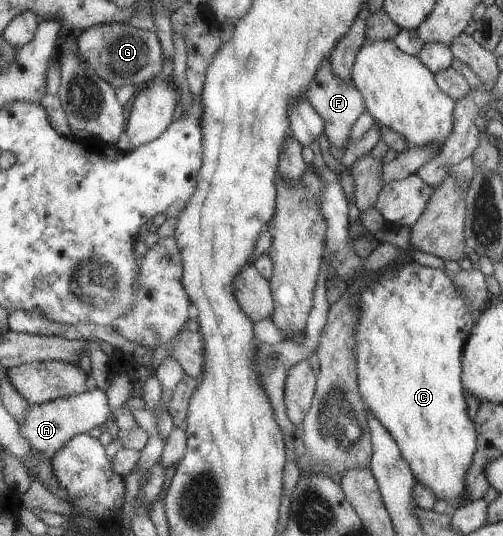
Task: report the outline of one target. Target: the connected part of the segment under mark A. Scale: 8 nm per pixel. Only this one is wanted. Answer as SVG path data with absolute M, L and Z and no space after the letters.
M93 386L86 392L66 395L48 402L28 406L24 422L18 424L18 432L38 454L42 454L44 458L51 460L52 456L72 436L84 433L94 426L100 426L108 418L112 418L116 428L124 430L124 432L130 432L130 430L134 430L134 426L137 426L136 421L132 418L132 412L130 412L127 406L122 405L120 408L116 408L116 410L110 410L110 406L107 405L105 392Z

